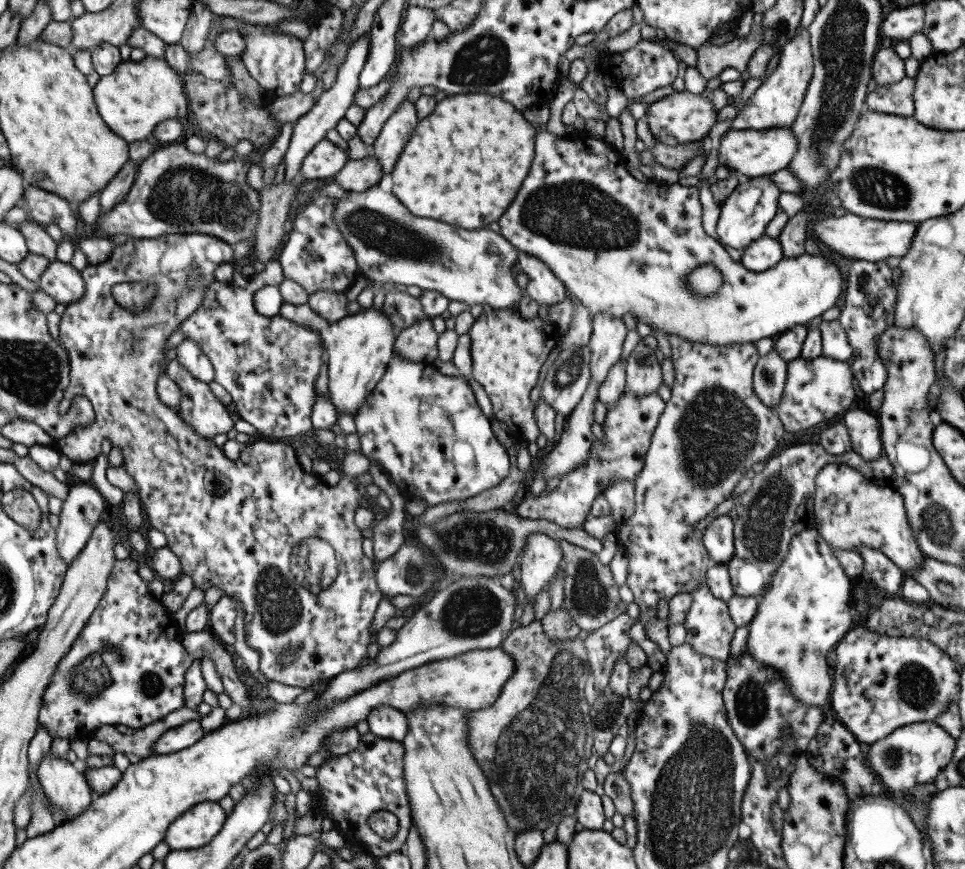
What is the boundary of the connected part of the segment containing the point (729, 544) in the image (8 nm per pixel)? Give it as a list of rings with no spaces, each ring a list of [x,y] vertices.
[[[728,515],[715,517],[702,532],[702,546],[712,564],[731,559],[733,546],[733,521]]]

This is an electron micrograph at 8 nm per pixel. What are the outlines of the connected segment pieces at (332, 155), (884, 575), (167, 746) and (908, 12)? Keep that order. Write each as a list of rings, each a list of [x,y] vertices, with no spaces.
[[[323,139],[317,142],[303,158],[299,176],[307,180],[334,176],[347,160],[347,154],[327,139]]]
[[[859,546],[855,551],[863,559],[863,573],[874,582],[884,596],[899,590],[906,574],[879,550]]]
[[[197,719],[185,722],[181,726],[162,732],[152,744],[152,752],[155,755],[171,754],[182,748],[191,746],[204,735]]]
[[[921,5],[908,6],[900,10],[893,10],[882,18],[880,36],[904,41],[920,32],[923,24],[923,7]]]

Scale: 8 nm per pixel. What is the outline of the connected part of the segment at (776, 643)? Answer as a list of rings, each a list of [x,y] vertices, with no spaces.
[[[812,526],[791,537],[787,557],[773,573],[766,591],[758,597],[756,613],[748,624],[746,648],[762,665],[777,669],[791,696],[795,696],[803,704],[821,707],[828,702],[831,692],[831,665],[825,659],[825,654],[856,623],[849,606],[850,587],[851,578],[843,573],[828,544]]]

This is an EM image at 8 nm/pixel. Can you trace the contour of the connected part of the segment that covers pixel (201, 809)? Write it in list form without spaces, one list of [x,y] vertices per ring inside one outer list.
[[[216,802],[194,804],[173,819],[163,841],[170,850],[193,850],[205,846],[221,830],[225,819],[224,810]]]

